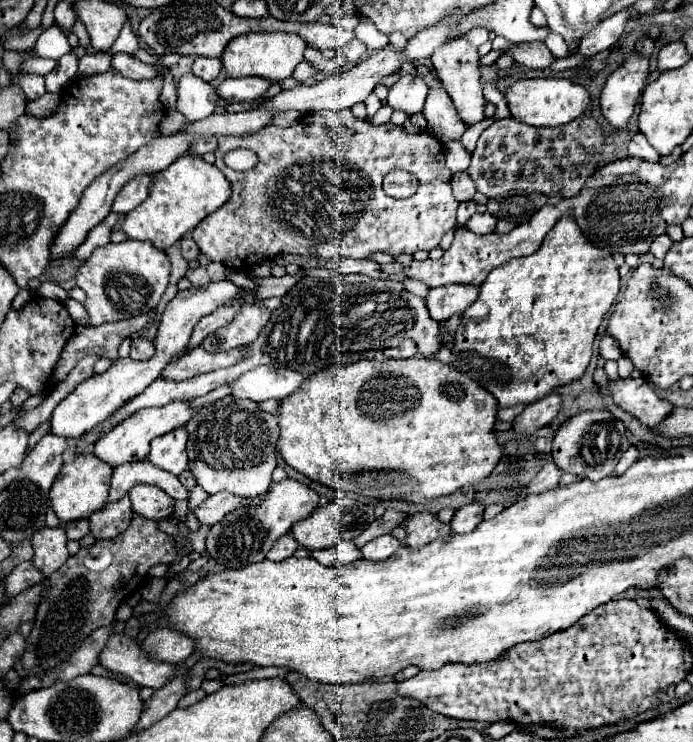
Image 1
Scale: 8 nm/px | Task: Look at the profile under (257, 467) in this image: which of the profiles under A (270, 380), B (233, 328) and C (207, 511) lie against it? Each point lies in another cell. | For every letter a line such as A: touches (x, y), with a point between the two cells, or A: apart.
A: touches (245, 398)
B: apart
C: touches (236, 494)

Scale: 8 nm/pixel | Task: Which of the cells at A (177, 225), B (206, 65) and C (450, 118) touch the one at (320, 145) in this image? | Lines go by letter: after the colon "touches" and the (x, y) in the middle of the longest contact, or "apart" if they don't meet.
A: touches (224, 202)
B: apart
C: touches (434, 135)

